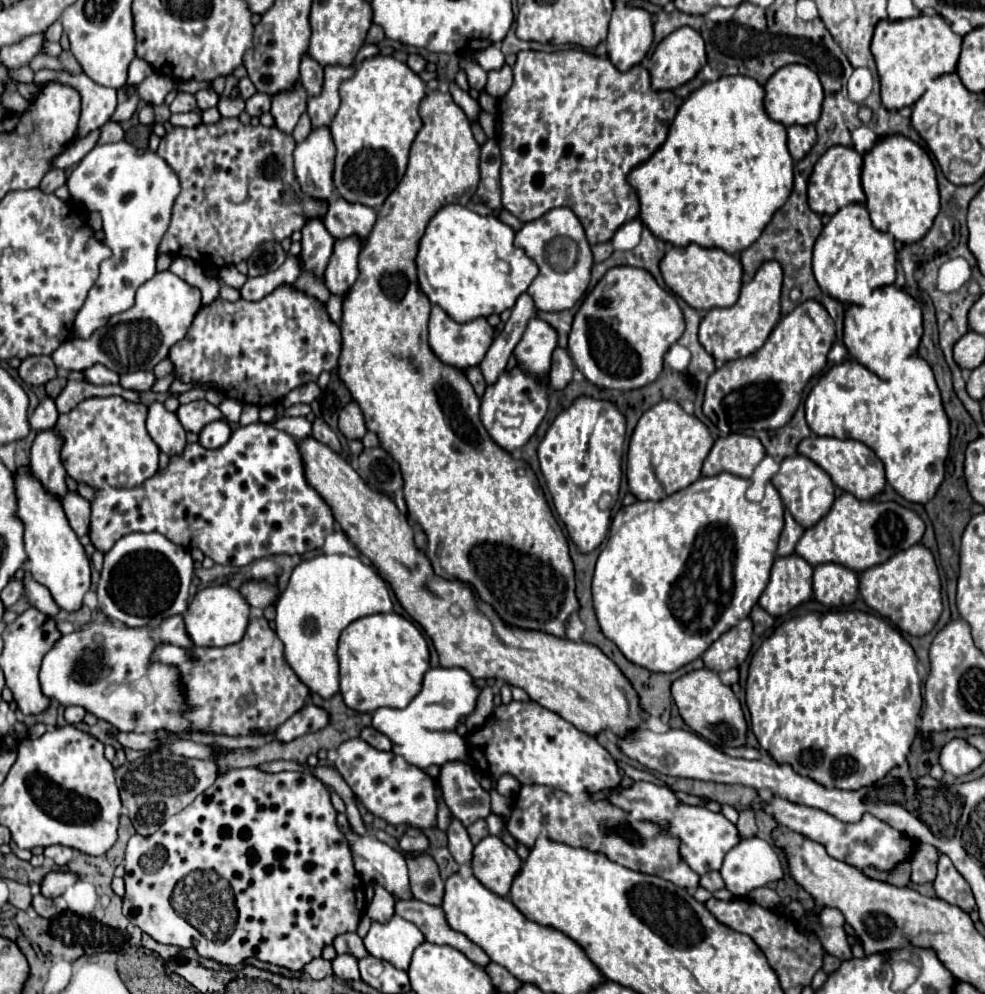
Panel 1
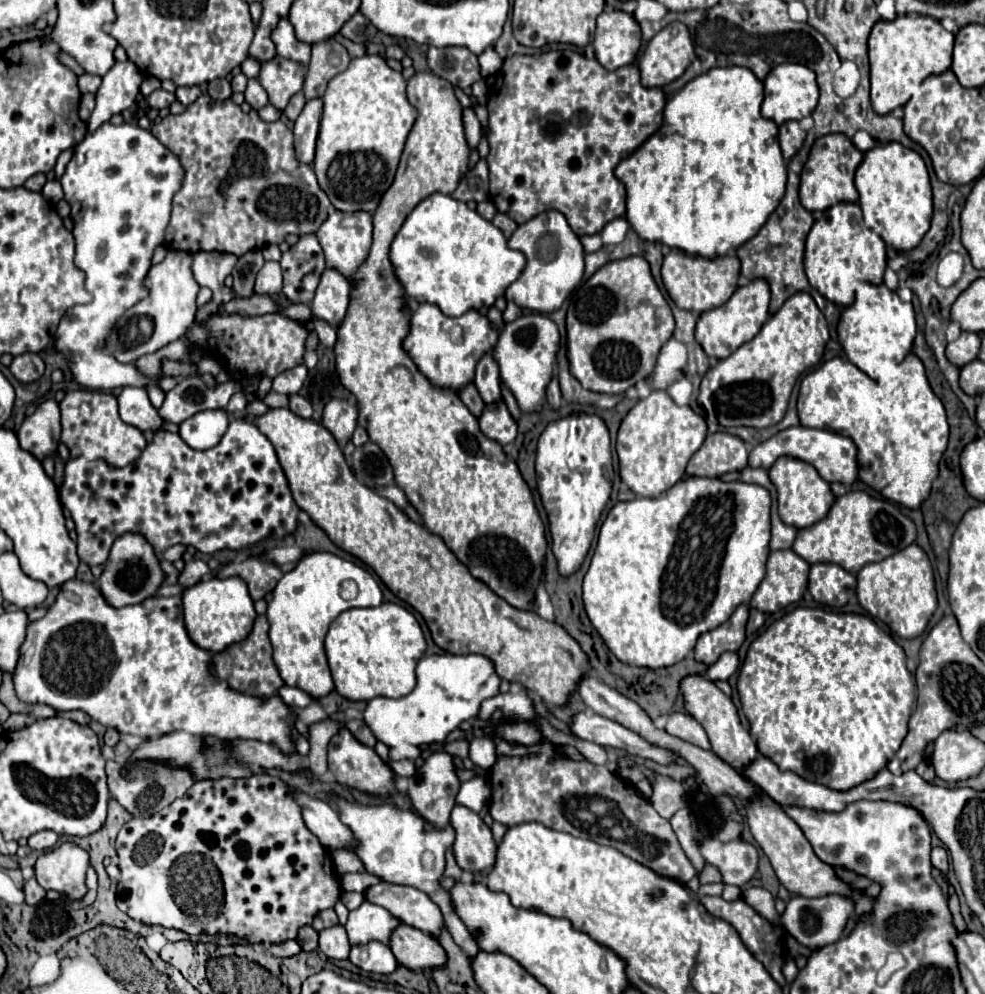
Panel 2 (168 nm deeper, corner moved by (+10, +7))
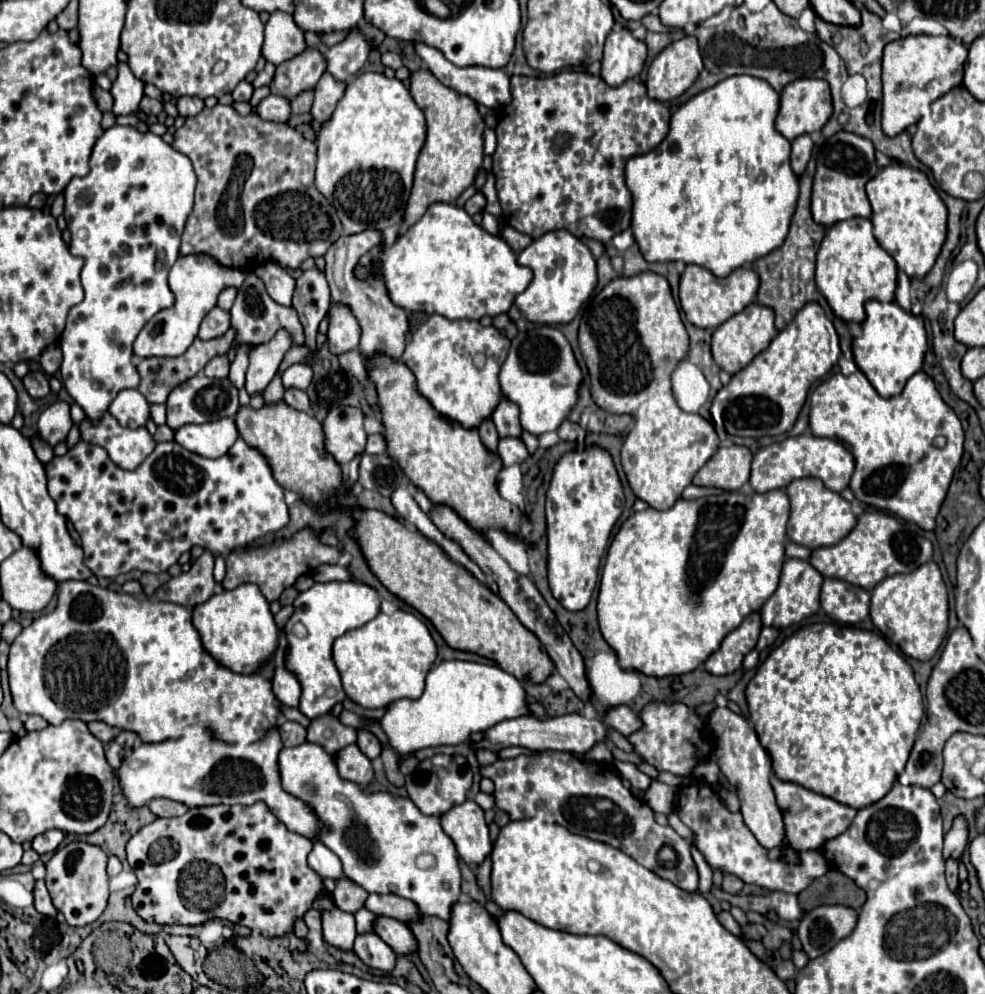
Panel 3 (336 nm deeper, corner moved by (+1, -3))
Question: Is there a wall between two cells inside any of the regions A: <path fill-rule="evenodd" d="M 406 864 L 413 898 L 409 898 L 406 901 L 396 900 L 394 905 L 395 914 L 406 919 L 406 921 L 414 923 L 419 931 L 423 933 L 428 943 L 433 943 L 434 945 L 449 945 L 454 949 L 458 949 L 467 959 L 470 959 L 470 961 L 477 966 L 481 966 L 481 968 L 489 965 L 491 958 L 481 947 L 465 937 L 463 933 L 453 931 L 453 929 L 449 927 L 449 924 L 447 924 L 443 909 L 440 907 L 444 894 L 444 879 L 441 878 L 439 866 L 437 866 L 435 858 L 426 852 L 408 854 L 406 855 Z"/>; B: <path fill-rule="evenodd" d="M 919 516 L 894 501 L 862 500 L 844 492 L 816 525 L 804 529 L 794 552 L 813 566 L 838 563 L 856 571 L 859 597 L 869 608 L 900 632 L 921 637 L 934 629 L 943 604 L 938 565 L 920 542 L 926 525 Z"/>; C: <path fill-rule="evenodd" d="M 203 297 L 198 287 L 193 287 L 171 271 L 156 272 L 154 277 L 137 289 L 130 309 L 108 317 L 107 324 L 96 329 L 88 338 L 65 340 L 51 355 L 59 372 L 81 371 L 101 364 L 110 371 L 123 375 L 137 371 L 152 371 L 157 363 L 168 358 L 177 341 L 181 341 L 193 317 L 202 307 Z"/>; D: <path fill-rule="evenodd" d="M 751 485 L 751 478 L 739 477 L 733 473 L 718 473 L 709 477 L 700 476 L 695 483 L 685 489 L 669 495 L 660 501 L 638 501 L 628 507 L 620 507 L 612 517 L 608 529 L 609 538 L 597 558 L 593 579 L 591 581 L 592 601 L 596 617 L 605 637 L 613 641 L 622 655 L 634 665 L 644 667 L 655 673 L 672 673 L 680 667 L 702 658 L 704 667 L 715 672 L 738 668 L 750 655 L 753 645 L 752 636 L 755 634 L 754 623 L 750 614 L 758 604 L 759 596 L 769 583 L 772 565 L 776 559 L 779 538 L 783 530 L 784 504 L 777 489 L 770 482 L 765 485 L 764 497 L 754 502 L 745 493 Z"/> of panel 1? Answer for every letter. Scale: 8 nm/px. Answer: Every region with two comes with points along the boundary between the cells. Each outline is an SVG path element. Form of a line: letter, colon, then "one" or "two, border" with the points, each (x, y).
A: two, border (413, 898), (415, 897), (418, 900), (439, 906)
B: two, border (919, 542), (895, 552), (888, 559), (869, 566), (858, 574)
C: one
D: two, border (749, 618), (742, 618), (723, 632), (702, 653), (702, 657)

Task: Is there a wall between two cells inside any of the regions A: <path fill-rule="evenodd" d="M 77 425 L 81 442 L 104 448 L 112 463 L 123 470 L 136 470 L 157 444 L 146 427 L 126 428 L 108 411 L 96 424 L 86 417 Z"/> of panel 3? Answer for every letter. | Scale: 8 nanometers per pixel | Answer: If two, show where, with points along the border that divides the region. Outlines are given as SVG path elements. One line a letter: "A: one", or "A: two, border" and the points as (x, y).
A: one

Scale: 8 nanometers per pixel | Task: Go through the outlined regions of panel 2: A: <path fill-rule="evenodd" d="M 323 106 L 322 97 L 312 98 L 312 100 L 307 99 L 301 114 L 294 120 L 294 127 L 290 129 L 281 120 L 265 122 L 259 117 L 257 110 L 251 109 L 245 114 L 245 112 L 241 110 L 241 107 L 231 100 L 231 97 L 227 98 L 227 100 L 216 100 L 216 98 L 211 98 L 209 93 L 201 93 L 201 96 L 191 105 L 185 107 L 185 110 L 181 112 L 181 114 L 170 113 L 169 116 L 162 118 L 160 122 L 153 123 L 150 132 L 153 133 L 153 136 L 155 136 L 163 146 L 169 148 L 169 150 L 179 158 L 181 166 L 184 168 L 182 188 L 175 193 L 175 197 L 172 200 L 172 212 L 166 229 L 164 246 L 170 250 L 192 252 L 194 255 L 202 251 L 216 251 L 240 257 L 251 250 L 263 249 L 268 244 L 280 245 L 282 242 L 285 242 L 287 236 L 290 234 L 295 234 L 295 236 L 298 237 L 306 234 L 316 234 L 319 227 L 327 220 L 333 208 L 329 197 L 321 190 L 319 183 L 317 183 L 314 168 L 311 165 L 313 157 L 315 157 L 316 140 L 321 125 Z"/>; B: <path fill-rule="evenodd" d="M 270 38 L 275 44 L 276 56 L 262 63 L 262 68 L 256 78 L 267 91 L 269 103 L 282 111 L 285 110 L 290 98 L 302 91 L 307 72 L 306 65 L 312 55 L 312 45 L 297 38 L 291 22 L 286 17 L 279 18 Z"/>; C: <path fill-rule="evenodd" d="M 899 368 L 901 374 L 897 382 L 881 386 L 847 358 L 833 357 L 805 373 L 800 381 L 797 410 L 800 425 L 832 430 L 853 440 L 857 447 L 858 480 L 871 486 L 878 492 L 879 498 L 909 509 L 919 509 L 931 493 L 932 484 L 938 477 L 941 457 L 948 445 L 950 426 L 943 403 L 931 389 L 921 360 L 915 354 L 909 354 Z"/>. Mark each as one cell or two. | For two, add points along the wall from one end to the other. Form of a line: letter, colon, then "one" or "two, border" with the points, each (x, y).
A: two, border (292, 128), (295, 155), (300, 161), (310, 164)
B: two, border (276, 55), (299, 61), (305, 65)
C: one

